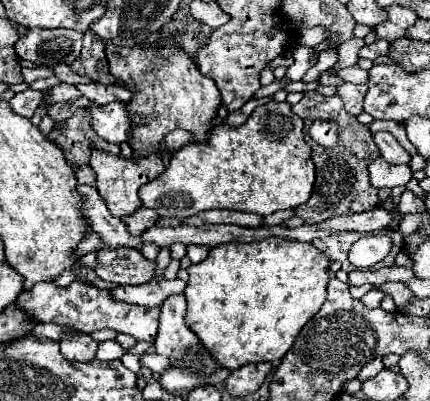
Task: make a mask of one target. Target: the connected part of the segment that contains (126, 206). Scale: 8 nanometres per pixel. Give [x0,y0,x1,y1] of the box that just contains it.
[90,149,166,217]

